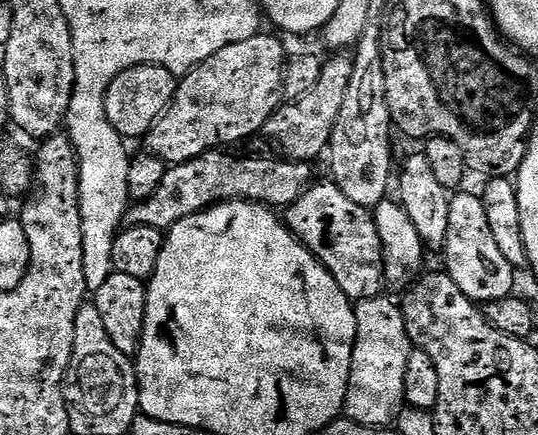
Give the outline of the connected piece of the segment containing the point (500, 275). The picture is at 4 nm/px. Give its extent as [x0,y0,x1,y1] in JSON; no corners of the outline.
[443,189,515,305]

